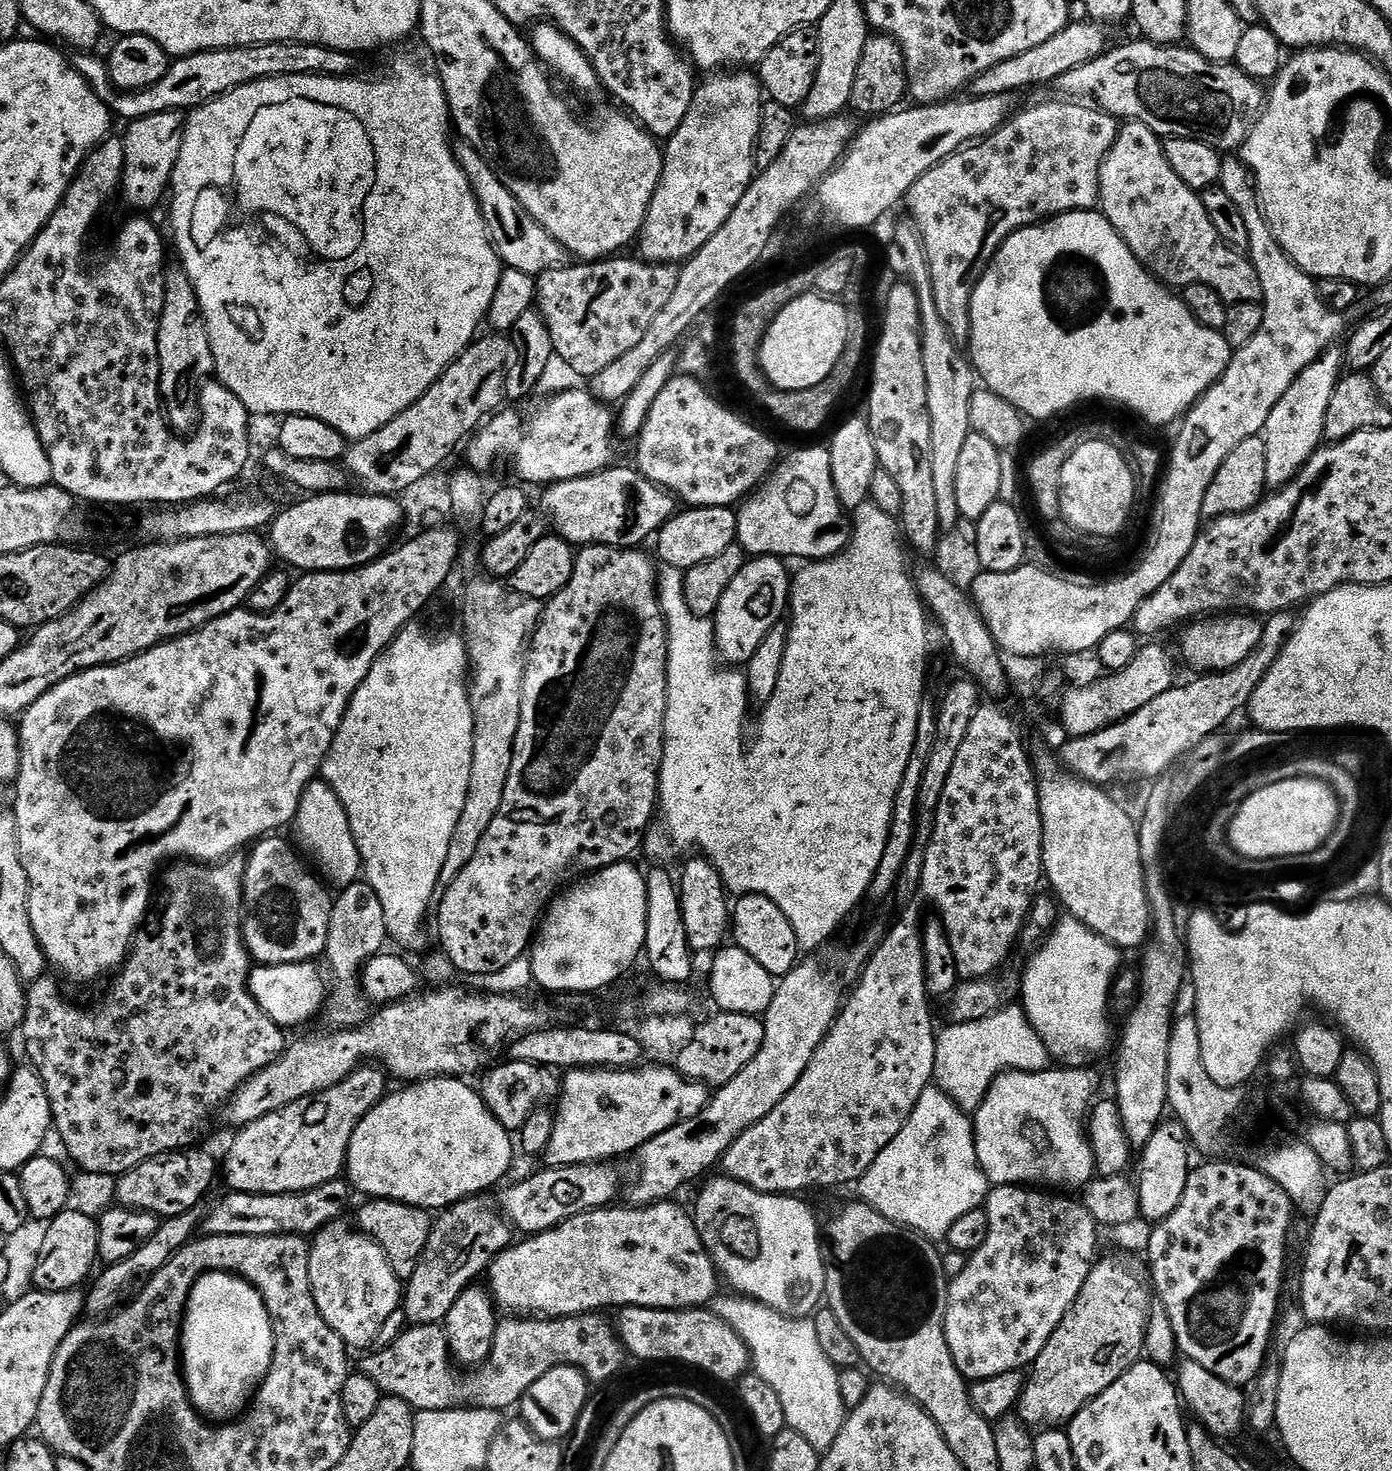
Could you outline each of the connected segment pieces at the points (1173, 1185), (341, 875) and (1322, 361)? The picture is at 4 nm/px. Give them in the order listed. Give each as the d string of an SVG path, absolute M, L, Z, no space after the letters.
M1162 1122L1154 1130L1150 1142L1139 1153L1140 1177L1134 1183L1140 1198L1140 1214L1146 1221L1159 1222L1170 1218L1174 1210L1178 1210L1178 1202L1182 1202L1182 1194L1186 1191L1186 1182L1190 1171L1188 1164L1189 1139L1184 1125L1179 1122Z
M317 778L306 786L296 811L295 828L297 840L295 843L298 845L299 851L305 857L308 855L312 859L313 866L311 865L311 867L319 873L325 885L339 890L357 883L361 879L360 851L354 842L354 834L350 830L346 810L342 806L338 794L334 794L334 790L329 784L324 783L323 779Z
M1325 354L1317 358L1282 394L1278 406L1270 410L1263 430L1266 446L1266 482L1268 488L1279 490L1296 479L1306 466L1306 462L1325 443L1324 427L1326 426L1326 409L1330 407L1330 394L1334 394L1336 383L1346 368L1343 355Z

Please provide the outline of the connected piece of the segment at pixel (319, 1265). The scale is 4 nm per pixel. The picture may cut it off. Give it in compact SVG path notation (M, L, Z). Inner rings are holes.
M333 1222L321 1228L311 1237L308 1249L308 1273L310 1274L310 1290L314 1294L314 1302L318 1306L318 1314L344 1340L349 1349L364 1348L368 1350L380 1336L380 1331L388 1324L392 1315L402 1308L402 1282L390 1270L390 1262L386 1254L363 1232L357 1230L351 1223Z

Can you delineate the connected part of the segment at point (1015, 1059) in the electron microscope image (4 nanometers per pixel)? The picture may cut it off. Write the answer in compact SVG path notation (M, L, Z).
M1009 1003L1002 1010L990 1014L990 1018L982 1018L979 1022L949 1023L947 1027L944 1029L941 1027L936 1038L934 1084L966 1113L977 1112L990 1086L1003 1072L1047 1072L1050 1067L1046 1042L1038 1038L1038 1030L1034 1030L1030 1018L1019 1003Z

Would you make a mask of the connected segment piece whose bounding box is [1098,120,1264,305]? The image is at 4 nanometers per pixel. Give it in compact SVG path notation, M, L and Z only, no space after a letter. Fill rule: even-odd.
M1129 120L1120 124L1120 132L1116 136L1116 140L1112 144L1112 148L1106 154L1106 158L1100 167L1100 203L1099 211L1110 222L1110 226L1114 226L1114 230L1126 242L1126 246L1140 260L1141 264L1160 281L1161 284L1172 290L1183 290L1191 284L1201 284L1202 286L1210 286L1210 290L1218 290L1220 297L1224 299L1225 304L1233 305L1238 303L1256 303L1263 301L1263 288L1258 278L1258 272L1252 265L1251 259L1243 251L1231 248L1225 240L1220 237L1218 230L1214 230L1214 222L1210 222L1210 214L1206 214L1206 206L1202 206L1200 201L1200 193L1195 192L1190 186L1186 186L1186 182L1182 182L1182 178L1178 178L1178 174L1174 174L1170 162L1166 162L1166 154L1164 153L1164 145L1161 137L1157 136L1154 130L1144 125L1138 120Z

